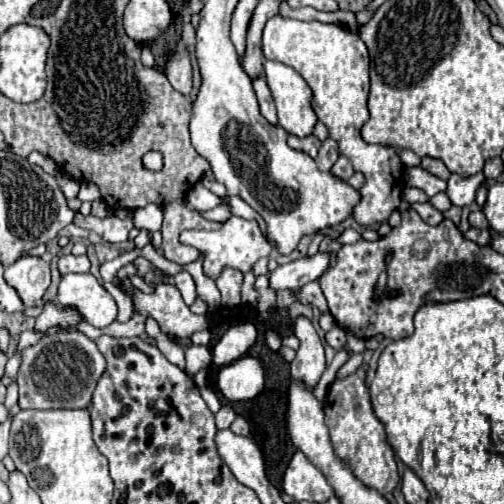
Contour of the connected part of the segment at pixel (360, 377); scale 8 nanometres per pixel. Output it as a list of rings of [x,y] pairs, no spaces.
[[[361,364],[357,372],[347,378],[335,378],[331,390],[325,396],[325,424],[331,432],[331,442],[335,446],[335,454],[339,458],[349,460],[353,474],[369,488],[375,488],[381,494],[389,494],[399,484],[397,460],[391,446],[385,440],[385,426],[375,416],[369,390],[365,386],[367,364]]]

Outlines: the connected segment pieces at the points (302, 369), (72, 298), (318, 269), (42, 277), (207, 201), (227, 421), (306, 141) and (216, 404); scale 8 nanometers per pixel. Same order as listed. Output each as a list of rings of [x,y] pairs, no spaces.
[[[299,316],[294,321],[293,334],[300,340],[300,346],[295,360],[291,362],[291,378],[293,382],[301,382],[313,390],[325,372],[323,344],[305,316]]]
[[[65,274],[59,282],[57,302],[63,306],[75,306],[83,320],[97,328],[103,328],[117,318],[113,296],[93,274]]]
[[[317,252],[315,256],[303,256],[299,260],[287,262],[285,266],[279,266],[275,272],[269,274],[271,288],[273,290],[297,290],[299,286],[319,280],[323,272],[329,268],[331,256],[327,252]]]
[[[21,256],[9,268],[5,268],[5,282],[17,290],[27,308],[41,306],[43,294],[51,284],[49,264],[41,258]]]
[[[197,182],[189,194],[187,194],[187,202],[191,208],[199,210],[199,212],[205,212],[205,210],[211,210],[215,208],[217,204],[221,204],[221,198],[217,198],[213,192],[209,192],[201,182]]]
[[[227,404],[227,406],[223,406],[217,414],[215,414],[215,424],[217,424],[217,428],[219,430],[225,430],[225,428],[229,428],[231,426],[231,422],[235,420],[235,410]]]
[[[289,136],[289,140],[287,140],[287,144],[291,146],[291,148],[295,148],[295,150],[301,150],[301,152],[307,152],[311,158],[317,158],[317,150],[319,150],[319,146],[321,146],[321,142],[317,140],[317,136],[305,136],[305,138],[297,138],[297,136]]]
[[[197,386],[197,390],[201,392],[201,396],[203,396],[203,400],[205,400],[205,404],[209,406],[209,410],[215,414],[219,408],[221,408],[221,402],[219,402],[219,398],[217,398],[217,394],[211,390],[211,388],[207,388],[207,386]]]

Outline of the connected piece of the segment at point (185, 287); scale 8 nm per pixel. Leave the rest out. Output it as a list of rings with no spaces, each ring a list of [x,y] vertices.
[[[181,270],[181,272],[173,278],[173,284],[175,284],[177,290],[181,292],[185,304],[191,306],[191,304],[195,302],[195,298],[197,298],[197,292],[195,292],[195,282],[193,282],[193,278],[189,276],[189,272]]]

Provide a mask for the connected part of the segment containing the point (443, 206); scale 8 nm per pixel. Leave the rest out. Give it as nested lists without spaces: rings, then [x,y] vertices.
[[[439,192],[439,194],[435,194],[435,196],[431,196],[429,198],[429,202],[431,202],[431,206],[433,208],[437,208],[439,212],[445,212],[445,210],[449,210],[453,204],[451,204],[451,200],[449,200],[449,196],[445,194],[445,192]]]

